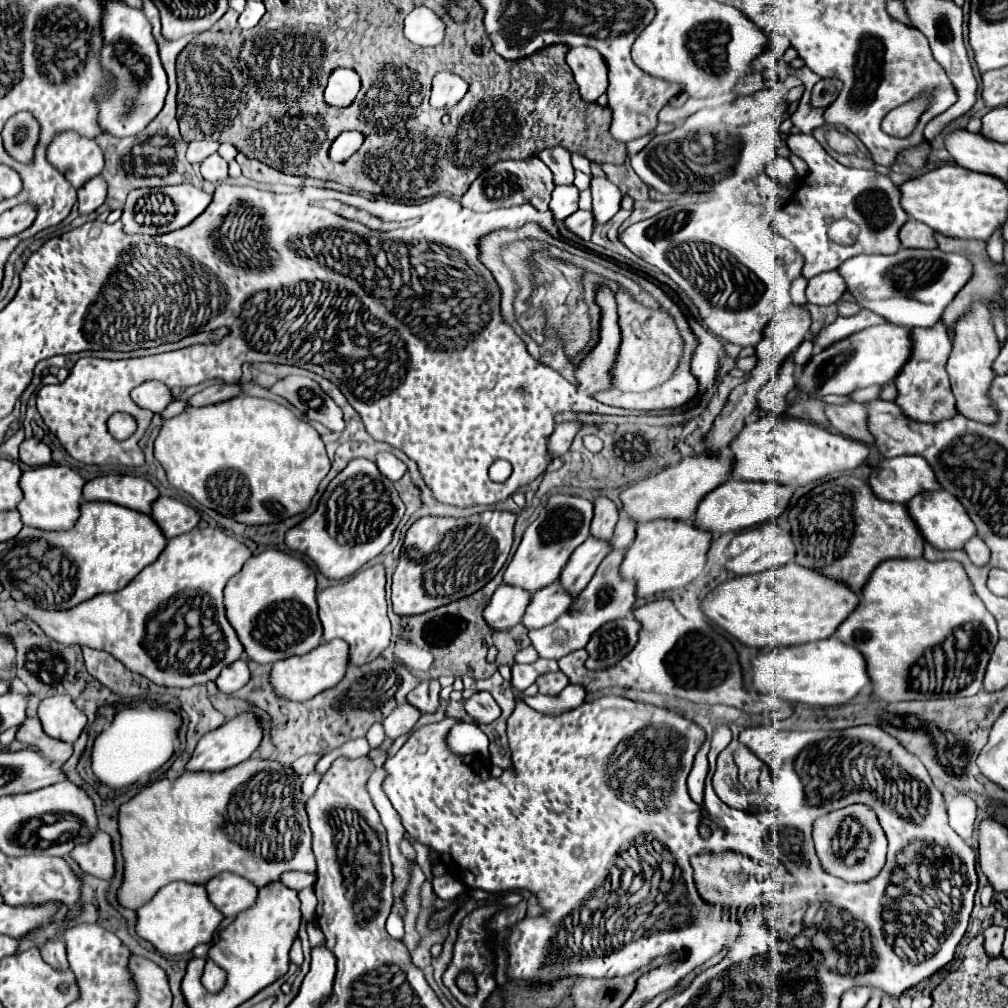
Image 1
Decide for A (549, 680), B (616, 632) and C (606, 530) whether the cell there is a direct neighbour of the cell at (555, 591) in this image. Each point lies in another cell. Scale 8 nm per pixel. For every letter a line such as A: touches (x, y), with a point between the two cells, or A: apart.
A: apart
B: apart
C: apart

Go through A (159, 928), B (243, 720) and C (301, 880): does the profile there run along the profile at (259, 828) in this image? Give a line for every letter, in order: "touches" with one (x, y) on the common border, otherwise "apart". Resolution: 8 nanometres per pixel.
A: touches (166, 885)
B: touches (221, 769)
C: touches (296, 870)

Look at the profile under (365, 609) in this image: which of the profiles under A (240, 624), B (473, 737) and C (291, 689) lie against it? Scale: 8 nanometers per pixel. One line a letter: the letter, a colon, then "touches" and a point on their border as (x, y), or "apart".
A: touches (318, 617)
B: apart
C: touches (344, 641)

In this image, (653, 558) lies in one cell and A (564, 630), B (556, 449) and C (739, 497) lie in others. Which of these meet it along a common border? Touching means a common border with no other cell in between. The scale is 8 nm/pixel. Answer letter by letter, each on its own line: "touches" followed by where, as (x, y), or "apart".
A: touches (625, 577)
B: apart
C: touches (701, 527)

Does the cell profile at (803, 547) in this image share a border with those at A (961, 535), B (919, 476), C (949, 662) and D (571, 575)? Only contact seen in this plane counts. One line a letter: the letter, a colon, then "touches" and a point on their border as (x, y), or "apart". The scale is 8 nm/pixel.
A: touches (916, 523)
B: touches (882, 498)
C: touches (882, 561)
D: apart

